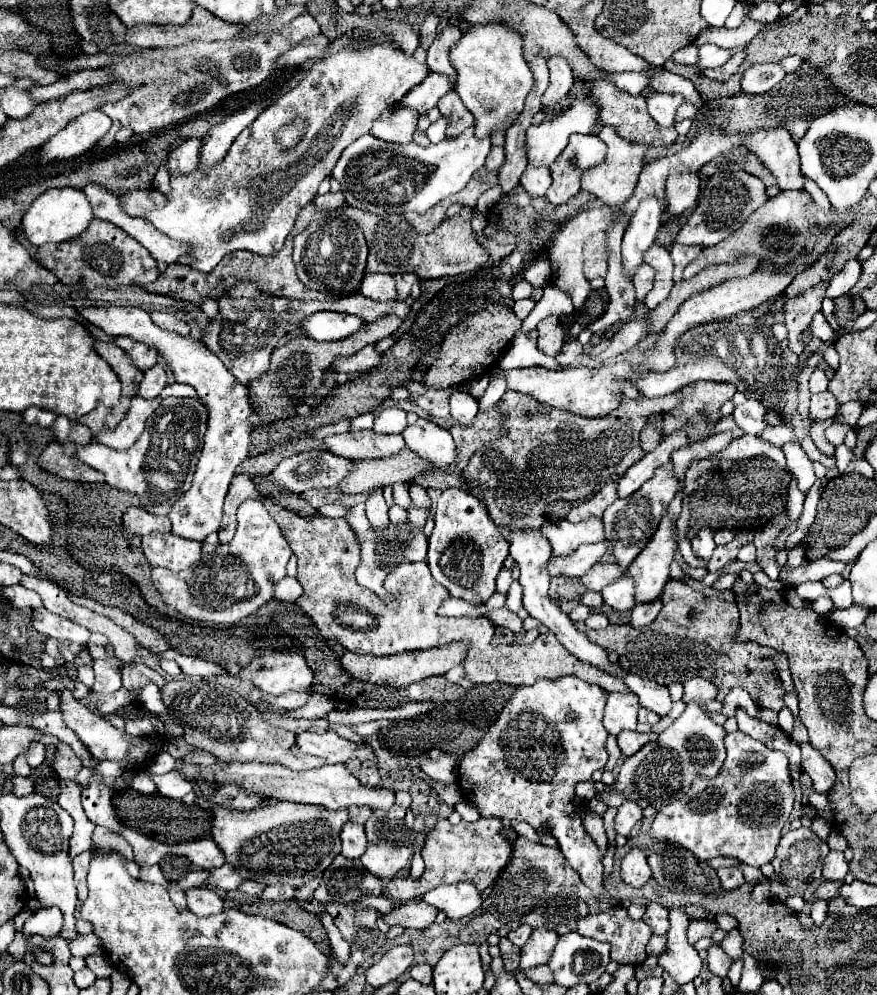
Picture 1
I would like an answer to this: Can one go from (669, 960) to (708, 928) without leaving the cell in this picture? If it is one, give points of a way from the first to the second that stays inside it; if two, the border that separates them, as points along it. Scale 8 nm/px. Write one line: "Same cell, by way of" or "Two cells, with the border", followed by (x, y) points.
Two cells, with the border (689, 920), (689, 925), (687, 928), (687, 940), (688, 943), (690, 943), (690, 945), (693, 945)

